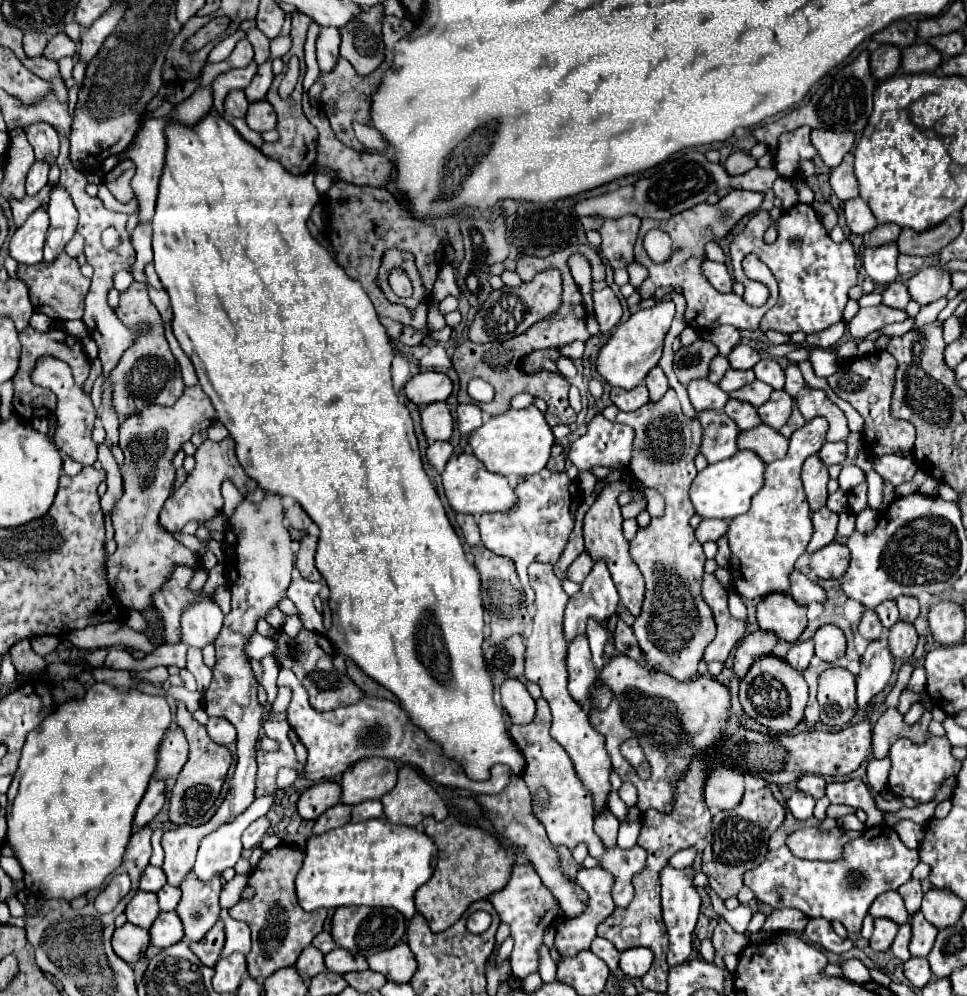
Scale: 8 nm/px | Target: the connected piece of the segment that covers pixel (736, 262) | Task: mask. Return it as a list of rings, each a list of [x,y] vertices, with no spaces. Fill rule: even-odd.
[[[796,204],[774,222],[766,210],[758,210],[748,220],[744,230],[730,242],[730,260],[736,280],[742,268],[742,258],[746,254],[756,254],[772,270],[780,286],[778,302],[766,312],[766,318],[762,318],[758,326],[762,334],[768,330],[784,334],[814,334],[830,328],[832,324],[842,322],[842,312],[848,302],[848,290],[858,282],[856,254],[850,240],[844,240],[840,244],[832,242],[822,222],[816,218],[812,206]],[[772,224],[778,230],[778,238],[774,244],[766,244],[764,232]]]

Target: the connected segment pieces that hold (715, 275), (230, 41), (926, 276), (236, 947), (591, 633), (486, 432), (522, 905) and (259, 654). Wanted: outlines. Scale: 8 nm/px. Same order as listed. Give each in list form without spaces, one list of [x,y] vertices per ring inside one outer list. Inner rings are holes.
[[[704,260],[700,264],[702,274],[706,276],[706,280],[718,290],[718,292],[732,292],[732,278],[726,270],[724,264],[720,262],[712,262],[712,260]]]
[[[238,30],[238,32],[234,32],[234,34],[230,34],[228,38],[224,38],[222,42],[218,42],[218,44],[212,48],[212,52],[210,52],[210,56],[208,56],[208,62],[220,62],[220,60],[224,60],[224,58],[232,52],[232,48],[236,46],[236,42],[242,40],[244,36],[246,36],[246,32]]]
[[[922,268],[908,280],[910,298],[920,306],[944,298],[950,290],[950,274],[940,268]]]
[[[222,910],[220,920],[224,922],[224,930],[226,930],[226,944],[224,944],[222,956],[226,958],[226,956],[230,956],[230,954],[234,954],[234,952],[248,954],[248,952],[250,952],[250,946],[252,946],[248,924],[230,918],[230,914],[228,914],[226,910]]]
[[[588,618],[586,638],[588,638],[590,650],[592,650],[592,658],[594,658],[594,664],[596,664],[598,670],[604,666],[602,650],[604,650],[604,644],[606,644],[606,638],[608,638],[608,636],[610,636],[610,634],[608,634],[608,630],[604,628],[604,624],[600,624],[600,622],[594,620],[594,618]]]
[[[536,406],[506,410],[504,414],[490,416],[478,430],[468,436],[468,444],[474,456],[490,470],[502,476],[532,476],[540,472],[548,458],[550,448],[554,444],[554,434],[544,420],[544,414]]]
[[[514,864],[512,866],[512,876],[504,890],[498,890],[488,896],[492,906],[496,908],[498,916],[502,922],[506,922],[512,930],[514,938],[514,950],[510,956],[510,968],[512,974],[520,980],[524,980],[528,974],[538,970],[538,950],[542,946],[542,936],[552,920],[558,916],[558,900],[554,894],[542,884],[540,876],[530,864]]]
[[[256,631],[249,639],[249,642],[246,644],[244,650],[250,658],[254,660],[262,660],[264,656],[272,656],[272,650],[274,650],[274,642],[270,642],[268,638],[260,636]]]

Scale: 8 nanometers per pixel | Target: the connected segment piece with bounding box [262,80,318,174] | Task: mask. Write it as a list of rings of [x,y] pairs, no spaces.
[[[302,80],[298,82],[296,90],[292,92],[292,106],[290,106],[290,98],[282,100],[278,96],[278,88],[270,88],[270,92],[266,96],[266,100],[274,106],[274,110],[278,114],[278,134],[280,134],[280,140],[276,144],[264,144],[262,146],[262,154],[266,158],[270,158],[270,160],[280,162],[292,174],[306,174],[312,168],[312,164],[316,162],[316,148],[318,148],[318,132],[308,122],[308,118],[304,116],[300,98],[302,98]]]

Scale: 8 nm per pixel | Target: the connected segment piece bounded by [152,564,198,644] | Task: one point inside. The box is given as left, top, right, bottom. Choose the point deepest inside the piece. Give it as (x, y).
(173, 596)

